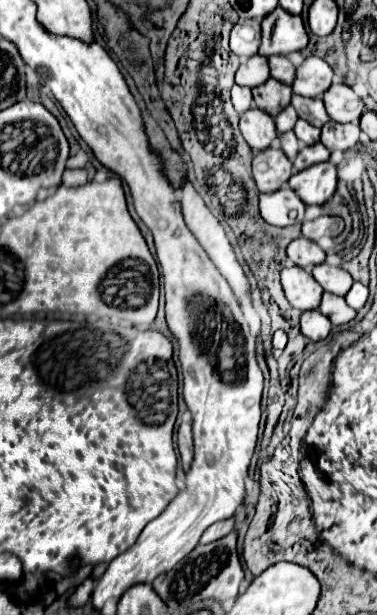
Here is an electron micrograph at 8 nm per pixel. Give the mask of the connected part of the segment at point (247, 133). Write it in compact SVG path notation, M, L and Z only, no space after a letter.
M252 107L240 117L240 131L254 153L268 149L272 141L278 137L274 119L256 107Z

